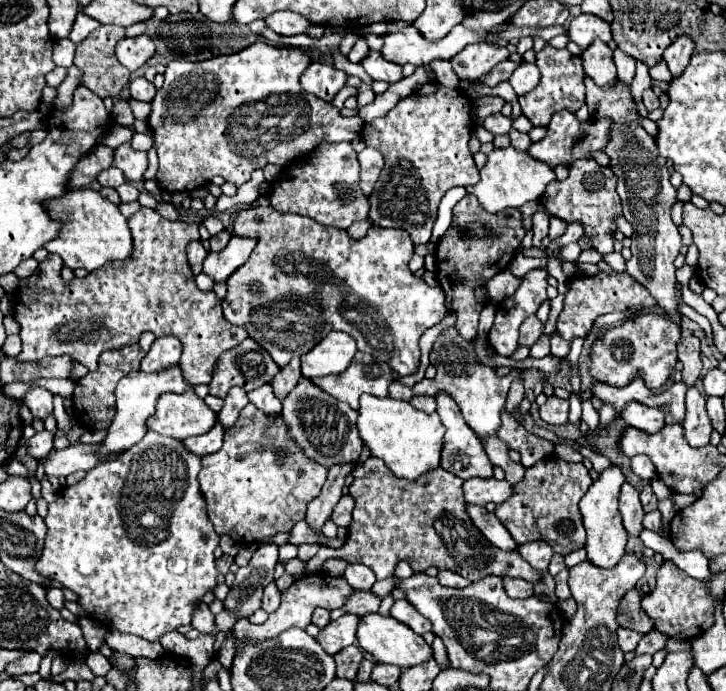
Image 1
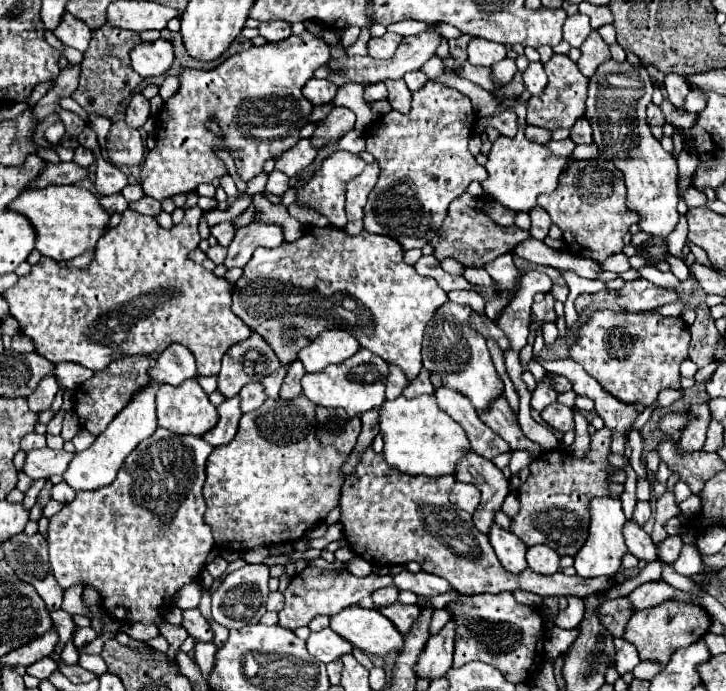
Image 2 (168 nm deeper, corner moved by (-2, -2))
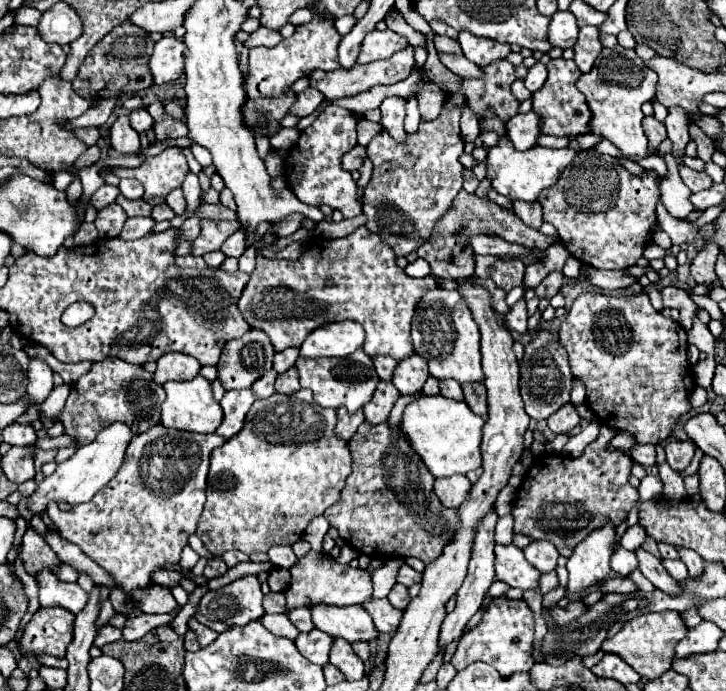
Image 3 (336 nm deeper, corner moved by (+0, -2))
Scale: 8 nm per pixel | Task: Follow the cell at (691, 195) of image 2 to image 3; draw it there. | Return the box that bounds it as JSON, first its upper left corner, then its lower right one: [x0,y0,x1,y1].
[661,152,693,218]

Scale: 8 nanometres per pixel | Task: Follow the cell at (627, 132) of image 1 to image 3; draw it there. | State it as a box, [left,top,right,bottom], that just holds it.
[577,46,657,160]

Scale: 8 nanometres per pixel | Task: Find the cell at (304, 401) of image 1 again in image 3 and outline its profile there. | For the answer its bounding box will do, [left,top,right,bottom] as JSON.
[335,408,363,442]

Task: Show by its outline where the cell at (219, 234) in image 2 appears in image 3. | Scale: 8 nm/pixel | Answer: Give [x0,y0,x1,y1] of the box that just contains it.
[221,230,245,258]

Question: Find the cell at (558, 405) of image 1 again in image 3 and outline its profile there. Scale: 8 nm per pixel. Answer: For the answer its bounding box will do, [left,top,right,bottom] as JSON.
[547,404,579,434]

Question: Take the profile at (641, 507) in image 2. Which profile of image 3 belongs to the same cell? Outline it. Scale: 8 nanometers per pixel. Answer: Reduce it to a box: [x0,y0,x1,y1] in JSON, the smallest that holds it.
[621,522,645,550]

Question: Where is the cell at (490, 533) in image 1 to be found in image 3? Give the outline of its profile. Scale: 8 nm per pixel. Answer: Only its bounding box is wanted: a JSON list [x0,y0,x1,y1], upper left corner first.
[495,544,541,590]

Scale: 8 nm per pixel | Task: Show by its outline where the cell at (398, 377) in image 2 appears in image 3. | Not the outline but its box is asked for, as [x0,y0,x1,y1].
[373,356,399,382]

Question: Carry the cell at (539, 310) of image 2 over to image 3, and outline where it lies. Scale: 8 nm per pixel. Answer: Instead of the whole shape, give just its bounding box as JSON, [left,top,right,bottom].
[535,272,563,300]

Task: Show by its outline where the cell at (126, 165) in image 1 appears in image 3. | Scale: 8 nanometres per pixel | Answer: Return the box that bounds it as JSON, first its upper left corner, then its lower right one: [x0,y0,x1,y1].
[111,114,141,154]

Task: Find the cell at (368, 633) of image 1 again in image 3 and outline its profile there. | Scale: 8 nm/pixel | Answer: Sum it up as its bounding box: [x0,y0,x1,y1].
[311,604,379,644]

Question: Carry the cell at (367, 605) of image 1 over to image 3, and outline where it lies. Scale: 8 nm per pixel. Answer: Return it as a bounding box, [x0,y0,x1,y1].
[387,584,411,610]

